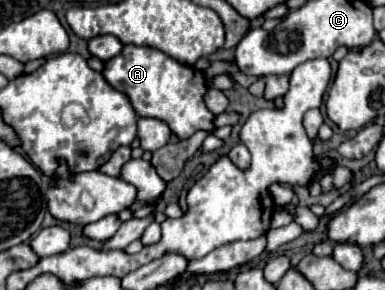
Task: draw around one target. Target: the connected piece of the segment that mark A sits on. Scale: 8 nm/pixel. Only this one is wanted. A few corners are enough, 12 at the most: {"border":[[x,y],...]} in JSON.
{"border":[[124,45],[102,75],[138,117],[188,139],[216,129],[206,75]]}

